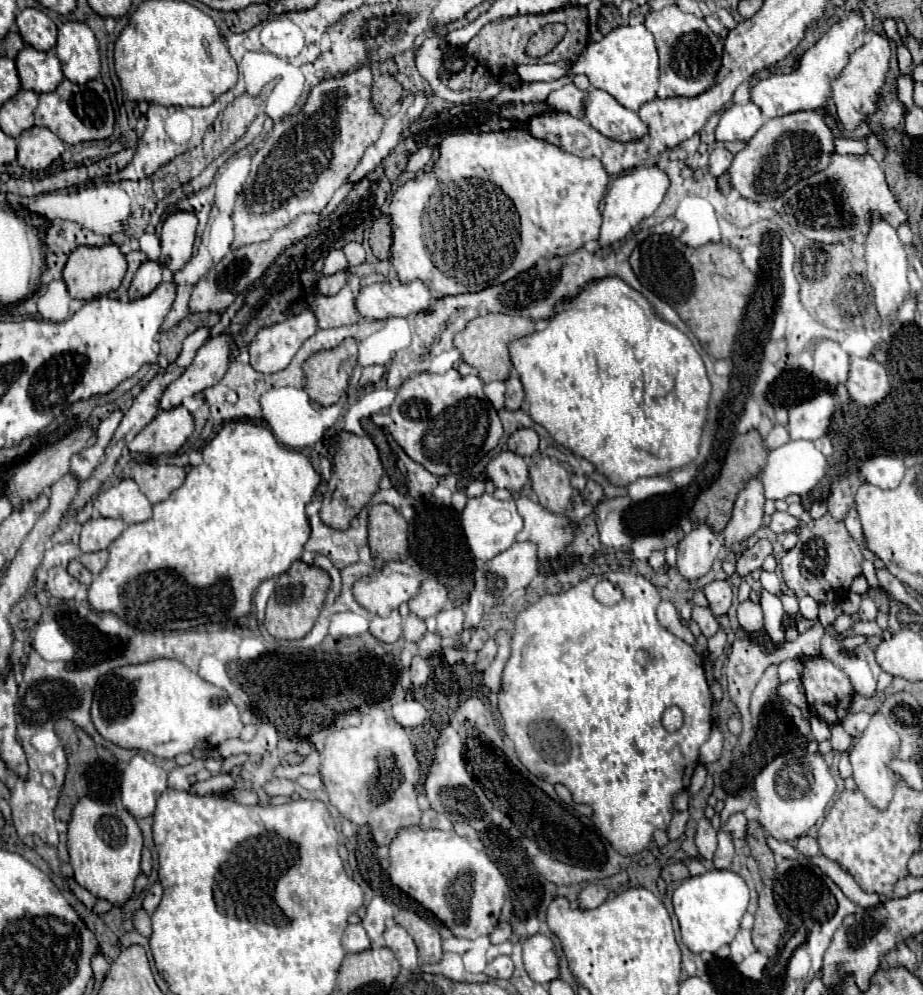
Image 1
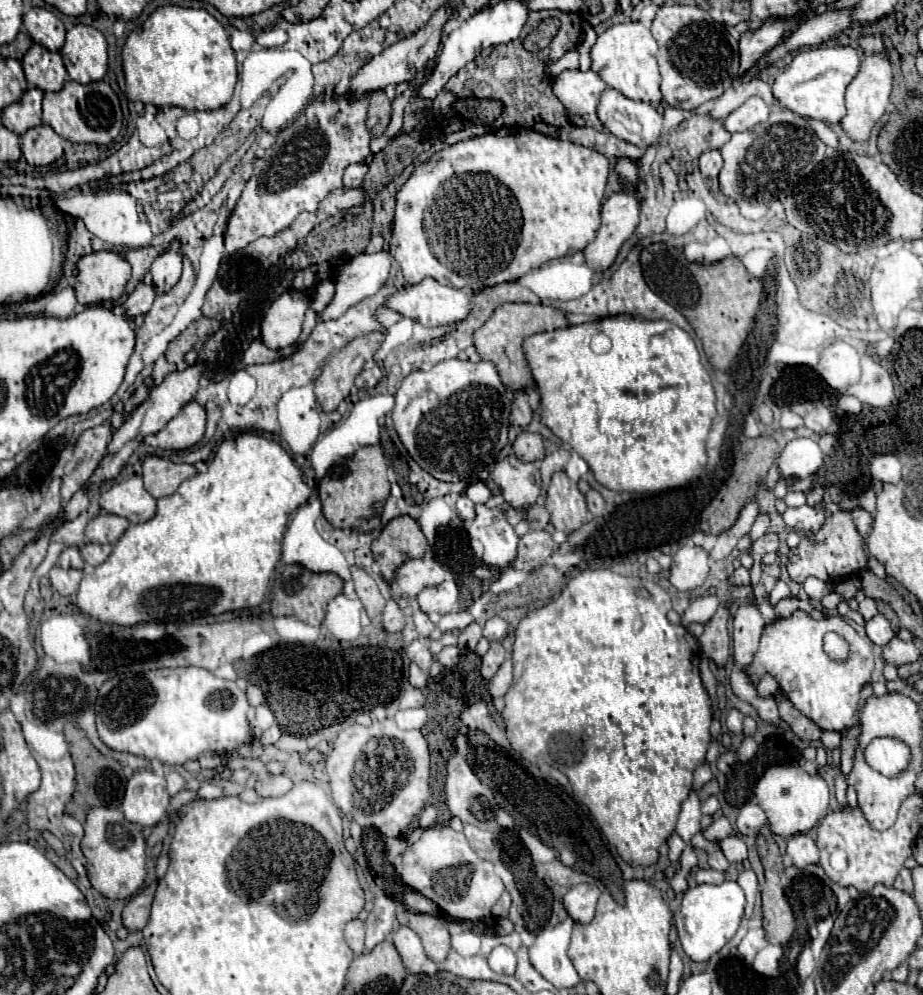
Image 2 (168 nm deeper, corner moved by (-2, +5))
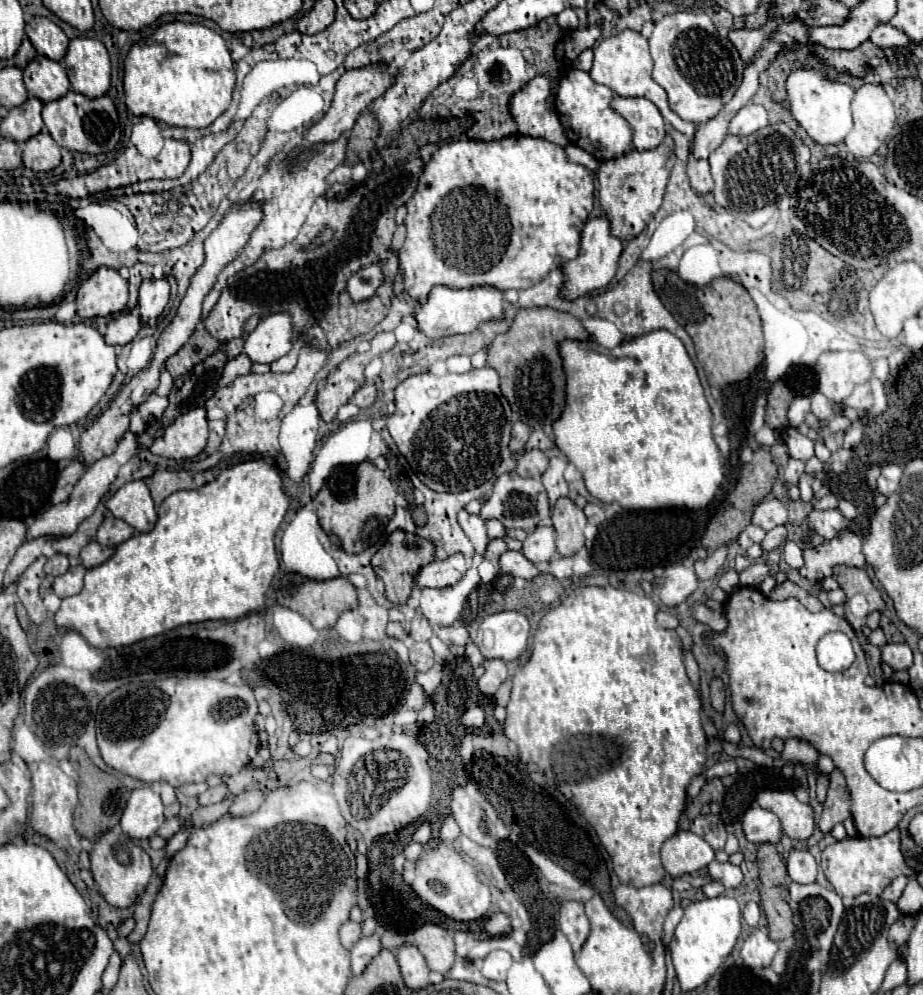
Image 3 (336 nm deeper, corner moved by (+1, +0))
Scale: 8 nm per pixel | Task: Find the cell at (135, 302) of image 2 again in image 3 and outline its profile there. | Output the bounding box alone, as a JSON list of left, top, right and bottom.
[104,316,140,346]

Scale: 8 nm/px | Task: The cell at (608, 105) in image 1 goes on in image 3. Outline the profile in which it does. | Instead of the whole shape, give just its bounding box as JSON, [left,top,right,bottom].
[612,96,666,150]

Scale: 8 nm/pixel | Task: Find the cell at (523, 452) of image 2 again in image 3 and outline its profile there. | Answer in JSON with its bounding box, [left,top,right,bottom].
[516,450,548,476]

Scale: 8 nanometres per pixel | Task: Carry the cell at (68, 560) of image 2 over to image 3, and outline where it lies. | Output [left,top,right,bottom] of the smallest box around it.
[44,554,68,576]

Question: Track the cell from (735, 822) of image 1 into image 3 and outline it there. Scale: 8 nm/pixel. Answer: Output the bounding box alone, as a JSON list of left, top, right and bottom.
[742,804,784,844]

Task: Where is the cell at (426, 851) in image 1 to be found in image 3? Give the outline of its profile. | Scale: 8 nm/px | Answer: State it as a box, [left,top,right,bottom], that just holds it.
[412,842,490,922]

